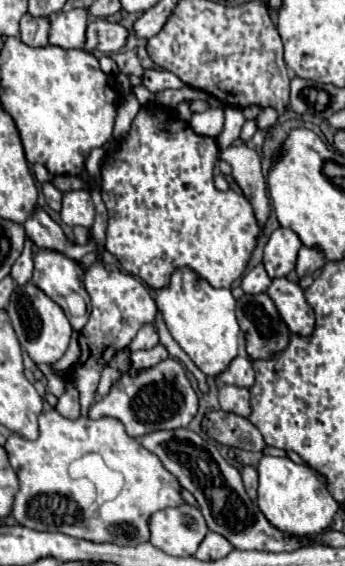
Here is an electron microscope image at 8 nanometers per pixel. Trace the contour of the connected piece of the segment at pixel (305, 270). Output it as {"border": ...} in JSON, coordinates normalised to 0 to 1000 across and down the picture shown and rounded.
{"border":[[[875,436],[875,440],[870,440],[870,447],[864,447],[858,482],[864,482],[864,489],[875,493],[875,489],[887,489],[887,486],[910,482],[916,475],[928,475],[939,465],[945,465],[945,461],[939,461],[939,454],[933,454],[922,443],[893,440],[893,436]]]}

